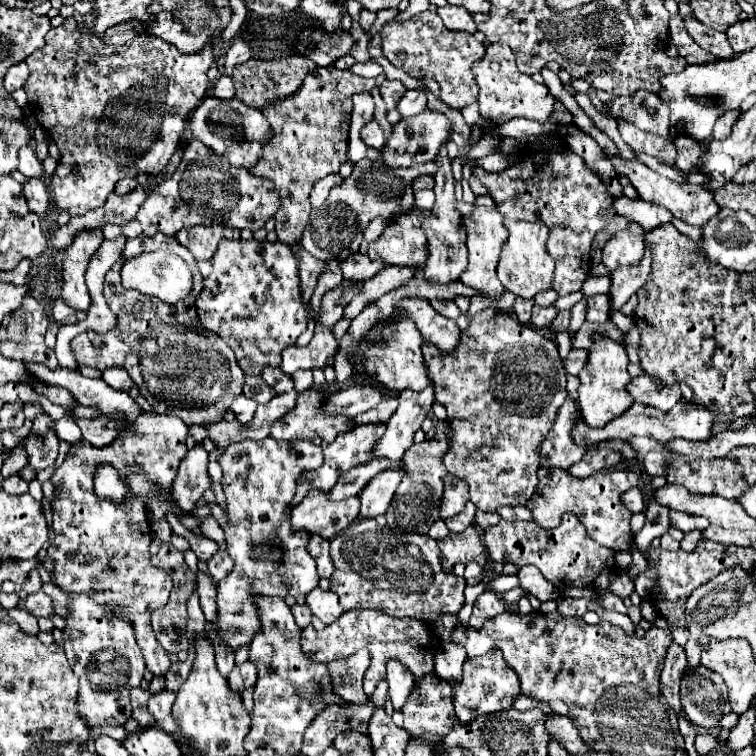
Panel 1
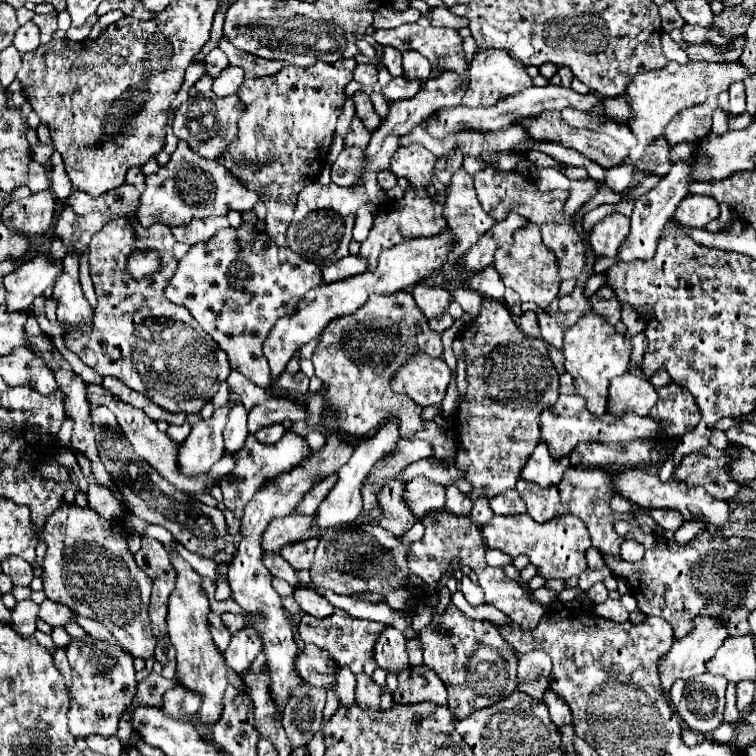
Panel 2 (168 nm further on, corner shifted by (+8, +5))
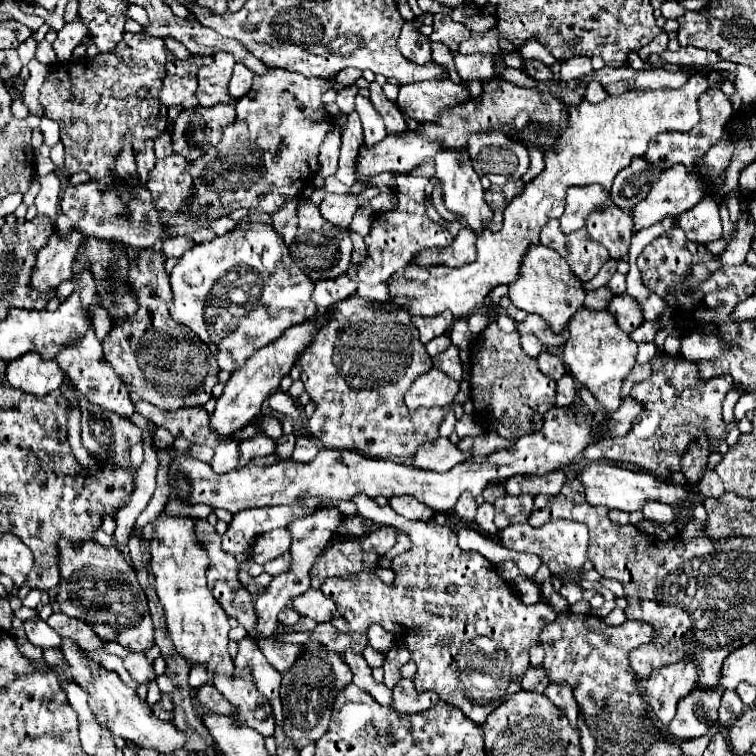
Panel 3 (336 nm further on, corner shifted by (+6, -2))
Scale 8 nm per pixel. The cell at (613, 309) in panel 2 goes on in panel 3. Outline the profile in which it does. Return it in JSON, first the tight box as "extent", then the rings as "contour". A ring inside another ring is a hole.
{"extent":[608,294,644,332],"contour":[[[620,294],[620,296],[614,296],[608,310],[616,316],[618,320],[618,326],[624,330],[624,332],[632,332],[636,330],[642,322],[644,322],[644,312],[642,312],[642,306],[638,304],[636,298],[628,296],[628,294]]]}

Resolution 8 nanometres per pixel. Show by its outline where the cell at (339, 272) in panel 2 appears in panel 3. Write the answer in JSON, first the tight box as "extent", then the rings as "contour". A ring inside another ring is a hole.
{"extent":[312,276,356,312],"contour":[[[340,276],[340,278],[332,278],[332,280],[316,280],[314,286],[316,288],[312,292],[312,300],[318,306],[318,312],[356,294],[356,286],[354,286],[354,282],[348,280],[348,276]]]}

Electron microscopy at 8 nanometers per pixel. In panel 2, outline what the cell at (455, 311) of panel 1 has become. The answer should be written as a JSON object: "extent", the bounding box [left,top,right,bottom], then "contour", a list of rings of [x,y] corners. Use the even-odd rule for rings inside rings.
{"extent":[429,313,454,333],"contour":[[[444,313],[444,315],[440,315],[440,317],[434,317],[434,319],[429,320],[429,327],[434,329],[434,331],[438,331],[438,333],[442,333],[454,323],[454,319],[448,315],[448,313]]]}

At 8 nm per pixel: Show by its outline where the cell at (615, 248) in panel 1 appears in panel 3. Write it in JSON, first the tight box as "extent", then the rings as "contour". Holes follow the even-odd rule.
{"extent":[586,202,632,258],"contour":[[[606,202],[586,218],[588,234],[608,248],[612,258],[620,258],[628,252],[632,238],[632,218],[628,212],[612,202]]]}

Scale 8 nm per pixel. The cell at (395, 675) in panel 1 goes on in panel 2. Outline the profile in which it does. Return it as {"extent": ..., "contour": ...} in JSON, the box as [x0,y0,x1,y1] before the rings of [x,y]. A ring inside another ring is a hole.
{"extent":[374,627,408,675],"contour":[[[386,627],[374,647],[374,659],[380,669],[398,675],[408,669],[408,653],[406,653],[406,637],[394,629]]]}

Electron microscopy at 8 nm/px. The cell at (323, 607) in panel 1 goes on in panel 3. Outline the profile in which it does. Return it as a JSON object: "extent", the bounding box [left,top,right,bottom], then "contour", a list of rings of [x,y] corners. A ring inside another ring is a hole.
{"extent":[292,590,334,622],"contour":[[[306,590],[292,600],[292,606],[300,616],[312,618],[314,622],[330,622],[334,614],[334,602],[320,590]]]}

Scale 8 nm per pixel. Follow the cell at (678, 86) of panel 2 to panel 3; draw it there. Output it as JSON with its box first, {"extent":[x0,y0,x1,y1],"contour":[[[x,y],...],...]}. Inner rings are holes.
{"extent":[382,74,714,318],"contour":[[[696,74],[688,84],[676,90],[662,88],[656,92],[624,92],[620,96],[608,96],[598,104],[582,100],[578,106],[568,106],[568,126],[556,142],[556,148],[544,152],[544,170],[510,202],[502,230],[478,236],[478,260],[462,268],[422,268],[418,264],[408,264],[402,272],[392,276],[392,282],[388,284],[390,298],[382,308],[406,308],[410,316],[438,316],[444,310],[450,310],[454,318],[468,318],[474,308],[484,304],[492,288],[498,284],[508,286],[518,278],[522,256],[526,256],[532,244],[538,244],[542,226],[546,226],[548,220],[562,216],[566,190],[570,186],[598,184],[604,190],[610,190],[616,174],[646,152],[652,136],[660,132],[688,132],[698,124],[700,114],[696,100],[714,84],[714,78],[706,80]]]}

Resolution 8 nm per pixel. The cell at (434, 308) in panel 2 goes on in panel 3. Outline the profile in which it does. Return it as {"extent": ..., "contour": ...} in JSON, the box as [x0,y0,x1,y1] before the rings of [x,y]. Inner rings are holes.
{"extent":[412,312,454,344],"contour":[[[442,312],[440,316],[432,316],[432,318],[414,316],[412,322],[420,332],[422,344],[428,344],[432,338],[442,336],[442,334],[446,334],[450,330],[450,326],[454,324],[454,316],[452,316],[452,312]]]}

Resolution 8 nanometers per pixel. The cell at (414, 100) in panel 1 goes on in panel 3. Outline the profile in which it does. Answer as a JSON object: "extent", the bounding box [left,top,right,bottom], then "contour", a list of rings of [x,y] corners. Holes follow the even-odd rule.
{"extent":[398,18,430,64],"contour":[[[418,18],[404,22],[398,38],[398,48],[408,60],[416,64],[426,64],[430,62],[430,38],[420,32],[420,26],[422,24]]]}

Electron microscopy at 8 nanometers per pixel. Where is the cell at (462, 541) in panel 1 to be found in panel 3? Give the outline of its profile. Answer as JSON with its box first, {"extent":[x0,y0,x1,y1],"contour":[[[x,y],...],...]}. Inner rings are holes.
{"extent":[320,516,556,724],"contour":[[[400,516],[398,530],[404,530],[404,534],[410,536],[412,548],[410,548],[408,552],[404,552],[404,554],[400,554],[400,556],[394,558],[392,570],[394,570],[396,578],[394,578],[394,582],[392,582],[390,586],[382,584],[382,582],[376,578],[374,572],[360,572],[360,574],[352,574],[352,576],[348,576],[348,578],[326,578],[326,580],[322,582],[320,590],[322,590],[326,596],[330,596],[330,598],[334,600],[334,604],[336,604],[334,620],[330,620],[330,622],[332,622],[338,630],[342,630],[342,632],[366,632],[370,624],[382,624],[384,628],[388,628],[388,632],[392,632],[395,637],[399,638],[396,639],[397,641],[406,644],[406,648],[408,648],[408,652],[410,652],[410,660],[416,662],[418,672],[416,672],[416,676],[414,676],[414,686],[416,686],[418,692],[432,690],[432,692],[436,692],[436,694],[440,696],[440,700],[448,702],[448,704],[452,704],[452,706],[456,706],[456,708],[460,708],[474,724],[484,724],[486,718],[488,718],[488,714],[490,714],[494,708],[498,708],[498,704],[506,702],[514,692],[520,690],[520,682],[522,682],[524,672],[526,672],[526,668],[528,668],[528,650],[530,650],[532,646],[538,646],[538,644],[540,644],[540,632],[542,632],[542,628],[546,628],[548,624],[552,624],[552,622],[556,620],[556,612],[554,612],[554,608],[552,608],[550,604],[546,604],[546,602],[538,602],[538,604],[532,604],[532,606],[524,604],[524,602],[520,600],[520,596],[514,592],[512,584],[506,582],[506,580],[498,574],[498,570],[494,568],[494,564],[490,564],[490,562],[488,562],[482,554],[478,554],[478,552],[464,552],[464,550],[460,550],[458,538],[456,538],[456,534],[454,534],[448,526],[440,526],[440,524],[436,524],[436,522],[412,522],[412,520],[406,520],[406,518]],[[450,586],[454,586],[456,590],[454,590],[454,592],[448,592]],[[472,622],[474,622],[474,624],[472,624]],[[464,624],[466,624],[466,628],[464,628]],[[474,636],[490,636],[490,640],[478,638],[476,644],[472,644],[472,642],[474,642]],[[466,640],[472,640],[472,642],[466,644]],[[492,640],[498,640],[498,644],[496,644],[496,642],[492,644]],[[500,644],[502,644],[502,646],[500,646]]]}

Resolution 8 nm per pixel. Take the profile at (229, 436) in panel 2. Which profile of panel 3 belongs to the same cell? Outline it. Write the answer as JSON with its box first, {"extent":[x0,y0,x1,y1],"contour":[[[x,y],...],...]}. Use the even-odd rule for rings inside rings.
{"extent":[210,440,238,474],"contour":[[[228,440],[228,442],[218,444],[214,448],[214,458],[210,462],[210,468],[214,468],[214,472],[218,474],[226,474],[238,468],[238,442]]]}

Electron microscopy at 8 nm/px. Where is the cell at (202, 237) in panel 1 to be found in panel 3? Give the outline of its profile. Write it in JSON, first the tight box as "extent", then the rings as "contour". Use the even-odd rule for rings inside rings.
{"extent":[162,238,196,258],"contour":[[[172,238],[162,244],[162,254],[164,258],[180,258],[188,248],[192,248],[196,242],[192,238]]]}

